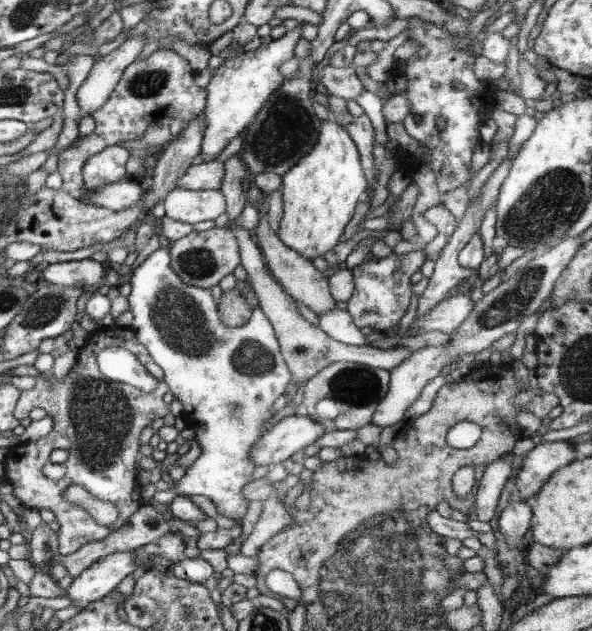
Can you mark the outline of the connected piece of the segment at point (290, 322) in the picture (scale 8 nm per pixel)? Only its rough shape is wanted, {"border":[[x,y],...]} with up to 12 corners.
{"border":[[234,227],[258,305],[304,382],[337,361],[391,371],[403,345],[347,345],[301,315],[251,231]]}

